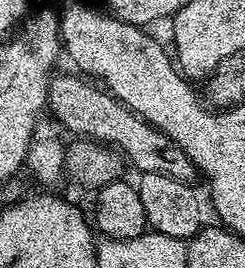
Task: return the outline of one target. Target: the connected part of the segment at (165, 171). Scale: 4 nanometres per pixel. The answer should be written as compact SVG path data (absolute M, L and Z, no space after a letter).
M62 74L59 78L57 75L50 79L48 110L63 131L71 130L79 139L101 142L102 145L117 150L129 165L131 162L142 174L172 176L172 180L181 182L195 181L196 171L184 148L177 146L167 134L129 110L113 94L93 81L74 74Z

